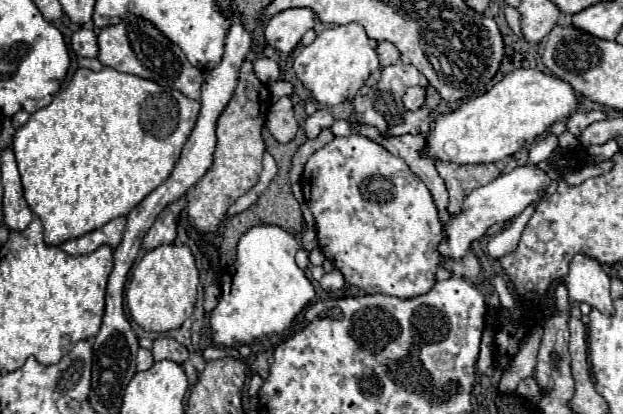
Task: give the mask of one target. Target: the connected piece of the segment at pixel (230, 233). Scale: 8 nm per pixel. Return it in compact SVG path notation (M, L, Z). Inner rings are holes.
M297 105L294 107L294 111L295 114L297 114L297 122L299 122L299 132L297 132L297 136L295 136L291 142L287 142L287 144L279 144L279 142L277 142L277 140L263 128L265 148L267 148L267 152L275 158L275 162L277 162L277 166L279 166L279 172L277 172L277 176L273 178L273 182L269 184L269 188L259 196L259 200L257 200L255 206L251 206L249 210L245 210L245 212L241 212L241 214L235 214L235 216L227 218L225 228L223 228L223 244L221 244L221 258L223 258L225 264L233 264L233 260L235 260L237 240L239 240L249 228L253 228L253 226L257 226L257 224L277 224L277 226L285 228L287 232L293 232L293 234L299 234L299 232L303 230L303 216L301 216L299 202L295 200L295 196L293 196L293 192L291 192L289 170L291 170L291 158L293 158L295 150L307 140L307 138L305 138L305 132L303 132L303 122L305 122L307 114L305 114L304 107L302 108Z

